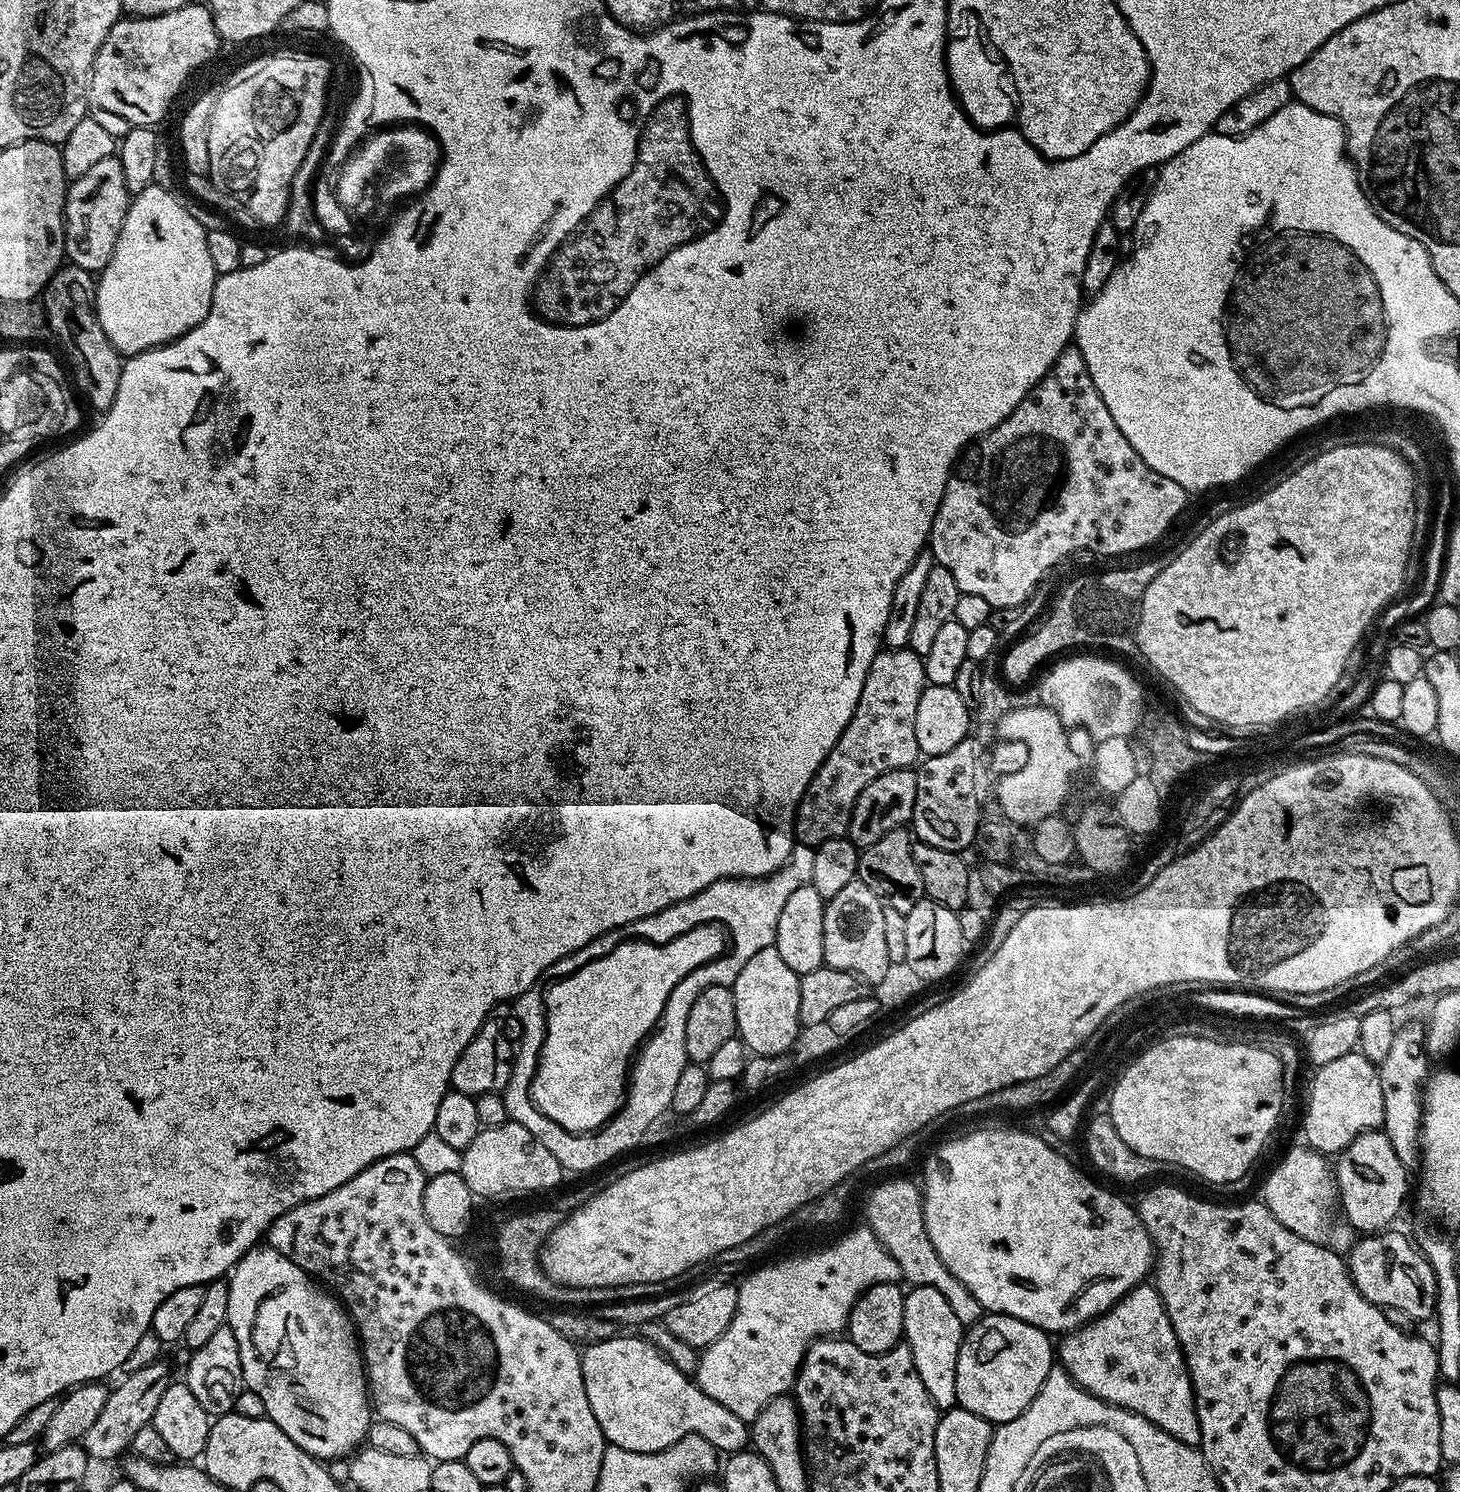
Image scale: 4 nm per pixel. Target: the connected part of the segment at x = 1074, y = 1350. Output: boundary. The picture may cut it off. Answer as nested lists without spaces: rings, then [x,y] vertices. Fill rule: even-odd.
[[[1141,1282],[1135,1288],[1131,1288],[1120,1301],[1110,1310],[1099,1313],[1095,1320],[1089,1320],[1087,1324],[1083,1324],[1081,1328],[1075,1328],[1074,1331],[1067,1333],[1063,1337],[1064,1340],[1058,1344],[1058,1364],[1068,1373],[1069,1378],[1078,1385],[1082,1390],[1086,1390],[1090,1394],[1094,1394],[1094,1398],[1098,1398],[1107,1404],[1113,1404],[1115,1408],[1124,1408],[1128,1412],[1138,1414],[1142,1418],[1146,1418],[1154,1426],[1158,1426],[1166,1434],[1170,1434],[1174,1438],[1178,1438],[1184,1444],[1193,1446],[1199,1445],[1200,1427],[1198,1426],[1198,1414],[1196,1413],[1196,1399],[1192,1393],[1192,1383],[1188,1377],[1188,1367],[1184,1361],[1184,1355],[1180,1349],[1178,1338],[1174,1334],[1174,1330],[1170,1326],[1170,1318],[1164,1309],[1162,1298],[1158,1294],[1158,1290],[1148,1282]]]

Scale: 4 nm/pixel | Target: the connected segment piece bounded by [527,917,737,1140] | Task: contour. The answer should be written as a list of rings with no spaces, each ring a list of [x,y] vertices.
[[[712,917],[698,920],[691,927],[679,929],[660,940],[644,934],[624,936],[604,952],[572,968],[571,978],[547,981],[543,985],[545,988],[541,987],[539,992],[544,999],[544,1012],[548,1015],[548,1033],[540,1048],[540,1065],[527,1085],[533,1111],[560,1128],[564,1135],[578,1140],[607,1132],[628,1106],[626,1100],[636,1060],[642,1048],[662,1026],[662,1016],[666,1018],[673,993],[688,977],[720,963],[723,955],[732,955],[736,950],[732,925],[726,920]]]

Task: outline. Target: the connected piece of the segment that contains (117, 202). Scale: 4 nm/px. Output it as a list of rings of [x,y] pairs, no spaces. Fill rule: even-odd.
[[[116,156],[102,158],[82,178],[71,181],[67,185],[64,198],[64,254],[67,263],[78,266],[82,270],[99,274],[110,262],[114,254],[114,246],[118,242],[118,234],[126,222],[130,193],[126,186],[126,177],[122,174],[122,162]]]

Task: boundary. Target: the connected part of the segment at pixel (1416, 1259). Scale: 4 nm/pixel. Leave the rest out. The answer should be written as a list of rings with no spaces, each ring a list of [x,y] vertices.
[[[1385,1230],[1359,1237],[1346,1253],[1348,1274],[1354,1286],[1378,1307],[1402,1310],[1409,1321],[1424,1320],[1436,1311],[1436,1279],[1430,1262],[1426,1262],[1419,1247],[1400,1232]]]

